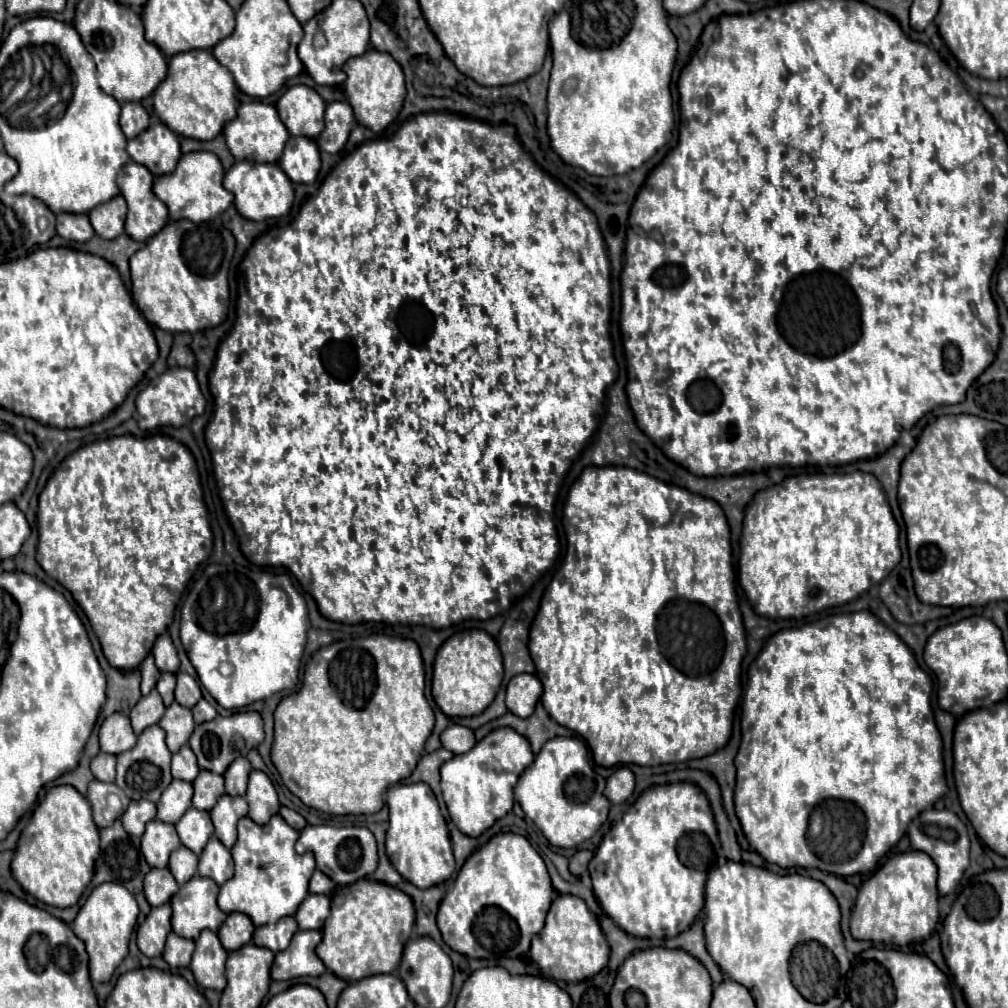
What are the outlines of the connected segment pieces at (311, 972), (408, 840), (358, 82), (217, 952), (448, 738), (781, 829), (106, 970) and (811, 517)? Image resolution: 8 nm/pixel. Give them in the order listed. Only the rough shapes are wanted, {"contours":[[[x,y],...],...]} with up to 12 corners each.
{"contours":[[[298,930],[272,964],[272,980],[320,976],[322,934]],[[394,784],[386,852],[414,886],[450,878],[452,842],[428,784]],[[368,48],[350,58],[344,94],[356,122],[382,132],[406,86],[400,64]],[[218,934],[196,938],[190,970],[202,988],[224,990],[224,958]],[[450,724],[440,734],[442,746],[464,754],[476,744],[474,732]],[[872,612],[750,664],[736,816],[870,872],[944,792],[932,680]],[[116,882],[96,886],[72,922],[92,982],[108,982],[138,918]],[[866,472],[754,494],[738,582],[756,614],[804,618],[900,562]]]}

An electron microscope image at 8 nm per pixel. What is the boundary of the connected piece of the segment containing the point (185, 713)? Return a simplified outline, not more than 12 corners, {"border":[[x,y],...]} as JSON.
{"border":[[176,700],[158,722],[170,752],[180,750],[194,730],[192,710]]}

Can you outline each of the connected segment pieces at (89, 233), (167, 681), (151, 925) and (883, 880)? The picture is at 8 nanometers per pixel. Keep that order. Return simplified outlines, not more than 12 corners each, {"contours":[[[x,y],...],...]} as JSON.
{"contours":[[[56,216],[56,232],[66,240],[86,242],[94,236],[88,216]],[[162,672],[156,684],[166,706],[174,700],[176,674]],[[170,906],[152,908],[136,942],[142,954],[160,956],[172,930]],[[894,854],[858,890],[856,940],[906,946],[938,922],[938,868]]]}

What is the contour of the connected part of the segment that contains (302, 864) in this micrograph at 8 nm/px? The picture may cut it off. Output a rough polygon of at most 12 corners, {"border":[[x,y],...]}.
{"border":[[280,814],[240,818],[226,914],[294,916],[316,868]]}

